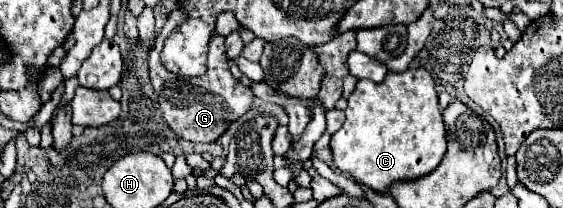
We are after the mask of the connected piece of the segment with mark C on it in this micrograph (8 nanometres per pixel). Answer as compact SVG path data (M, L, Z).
M423 68L389 72L381 84L359 80L347 98L345 114L345 124L331 138L333 160L339 170L377 192L385 192L397 180L425 176L445 154L447 142L435 82Z

